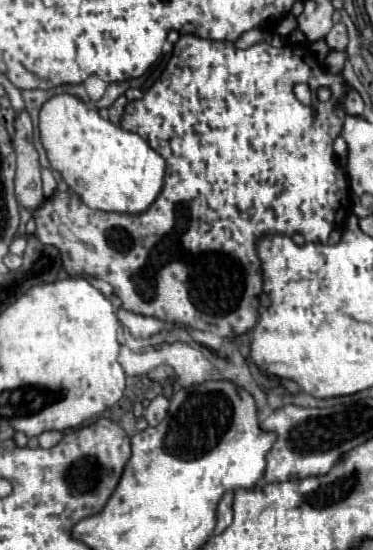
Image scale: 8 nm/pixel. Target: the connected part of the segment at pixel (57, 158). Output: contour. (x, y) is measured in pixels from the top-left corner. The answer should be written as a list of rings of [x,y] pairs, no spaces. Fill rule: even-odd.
[[[57,94],[49,98],[41,112],[39,112],[39,136],[41,144],[47,150],[47,158],[51,162],[51,168],[57,170],[67,186],[89,206],[95,210],[105,212],[127,212],[127,214],[139,214],[145,212],[155,198],[159,196],[163,188],[163,174],[165,174],[165,162],[147,142],[135,134],[127,132],[109,120],[101,118],[99,112],[91,106],[87,106],[81,98],[73,94]]]

